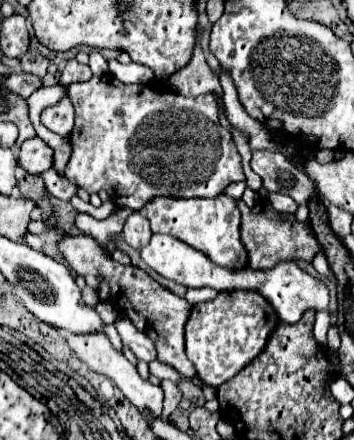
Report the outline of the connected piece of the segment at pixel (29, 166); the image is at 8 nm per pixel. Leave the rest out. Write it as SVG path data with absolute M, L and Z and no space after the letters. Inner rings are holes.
M29 138L19 146L18 165L31 176L39 176L49 170L53 162L53 150L41 138Z

